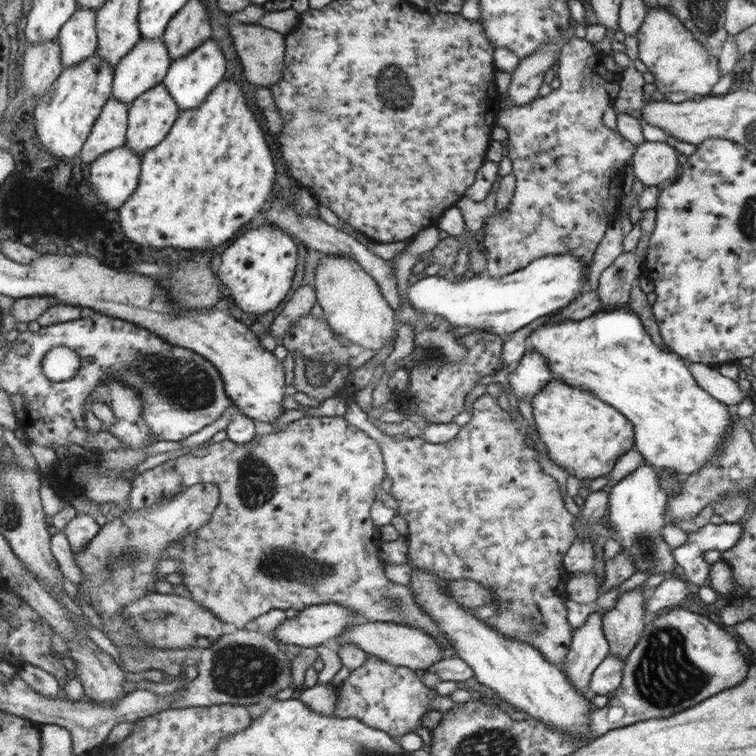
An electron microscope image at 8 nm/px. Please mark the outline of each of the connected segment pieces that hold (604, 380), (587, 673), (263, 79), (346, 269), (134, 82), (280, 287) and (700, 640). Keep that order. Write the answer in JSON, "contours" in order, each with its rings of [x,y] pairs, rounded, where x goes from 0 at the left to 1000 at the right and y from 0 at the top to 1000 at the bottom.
{"contours":[[[[771,385],[765,396],[755,398],[755,401],[741,409],[737,415],[729,418],[726,423],[718,423],[706,437],[700,440],[697,446],[697,459],[712,466],[721,474],[722,480],[726,485],[726,492],[729,492],[734,503],[742,503],[745,508],[758,511],[758,513],[766,513],[766,516],[774,516],[774,519],[782,519],[784,524],[790,524],[792,529],[803,532],[812,541],[819,540],[819,545],[823,546],[825,552],[839,565],[839,590],[840,595],[851,604],[853,614],[861,615],[862,618],[880,619],[890,627],[897,627],[898,631],[907,632],[910,628],[917,628],[919,624],[927,622],[934,612],[950,601],[952,587],[960,579],[964,571],[964,537],[946,529],[942,524],[938,524],[935,519],[930,519],[919,503],[911,495],[909,476],[898,472],[882,462],[876,462],[864,447],[858,447],[858,442],[849,430],[849,426],[843,426],[843,418],[835,415],[835,413],[827,413],[827,410],[813,410],[813,413],[807,413],[806,410],[794,409],[792,392],[784,385]]],[[[779,811],[769,829],[759,833],[758,849],[747,868],[742,886],[753,896],[754,905],[774,921],[779,921],[778,905],[787,882],[806,865],[794,812]]],[[[310,29],[304,32],[303,42],[313,73],[319,79],[325,106],[335,108],[335,111],[343,111],[343,114],[358,115],[360,111],[374,103],[378,89],[378,46],[341,32],[315,32]]],[[[427,337],[419,352],[415,373],[419,402],[427,407],[430,425],[446,443],[459,446],[471,462],[493,463],[495,467],[522,450],[521,413],[509,397],[499,373],[478,351],[459,339]]],[[[217,53],[187,56],[156,85],[151,103],[151,128],[173,138],[205,112],[214,110],[228,86]]],[[[356,298],[313,313],[292,336],[292,351],[287,353],[286,364],[295,370],[296,380],[316,410],[339,418],[351,417],[366,407],[382,389],[390,368],[393,341],[396,331],[390,317],[369,299]]],[[[886,806],[872,816],[857,817],[841,853],[825,873],[823,896],[819,907],[812,913],[812,921],[798,935],[786,937],[780,942],[782,975],[787,978],[812,967],[813,963],[829,962],[851,952],[884,950],[959,910],[975,907],[987,897],[992,880],[985,877],[975,851],[976,848],[970,847],[951,828],[946,828],[940,820],[909,807]]]]}

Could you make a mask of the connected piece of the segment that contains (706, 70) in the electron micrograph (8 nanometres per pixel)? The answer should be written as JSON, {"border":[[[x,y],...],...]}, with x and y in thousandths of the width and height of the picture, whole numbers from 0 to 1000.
{"border":[[[862,11],[856,15],[840,45],[844,77],[864,99],[870,127],[881,127],[885,122],[935,127],[935,122],[951,106],[954,95],[948,93],[951,87],[946,73],[935,71],[935,65],[918,53],[918,48],[902,28],[880,11]]]}

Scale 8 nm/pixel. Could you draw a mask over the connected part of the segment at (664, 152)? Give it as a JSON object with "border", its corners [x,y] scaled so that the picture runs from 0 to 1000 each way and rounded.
{"border":[[[851,187],[841,193],[833,218],[839,235],[849,245],[872,246],[872,241],[893,230],[896,201],[880,187]]]}

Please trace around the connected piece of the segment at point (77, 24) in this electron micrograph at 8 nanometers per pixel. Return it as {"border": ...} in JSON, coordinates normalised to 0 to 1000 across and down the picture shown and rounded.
{"border":[[[103,11],[82,37],[77,52],[86,89],[99,89],[114,82],[130,66],[130,15]]]}

